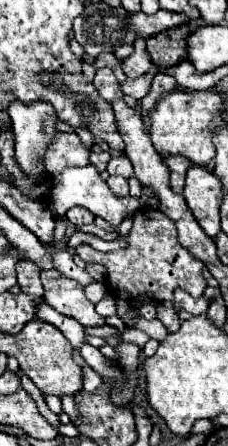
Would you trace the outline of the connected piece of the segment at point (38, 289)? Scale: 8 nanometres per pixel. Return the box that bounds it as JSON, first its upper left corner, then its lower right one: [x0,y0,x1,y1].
[18,260,44,298]

